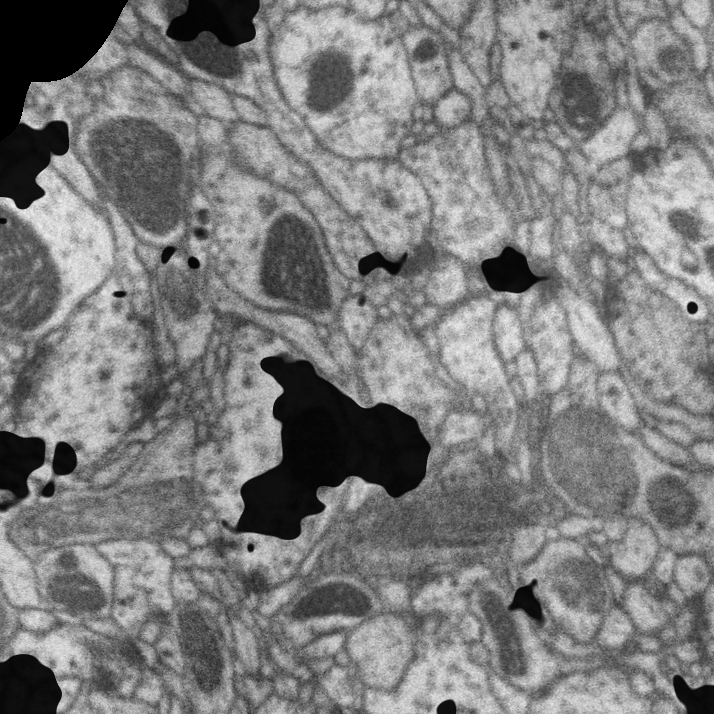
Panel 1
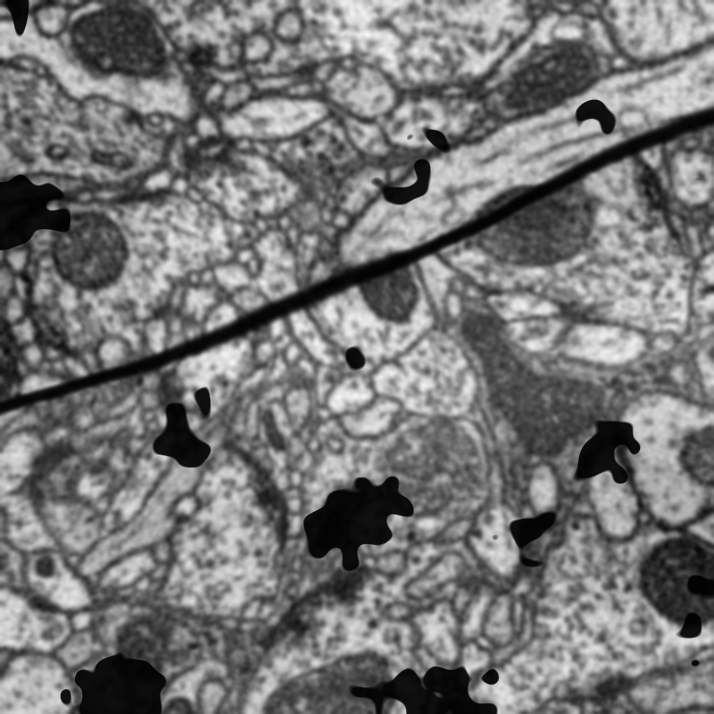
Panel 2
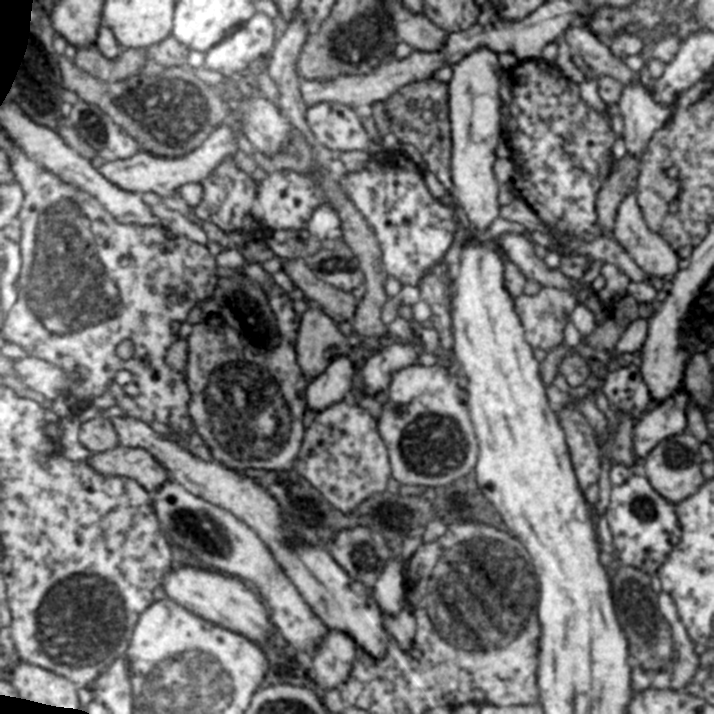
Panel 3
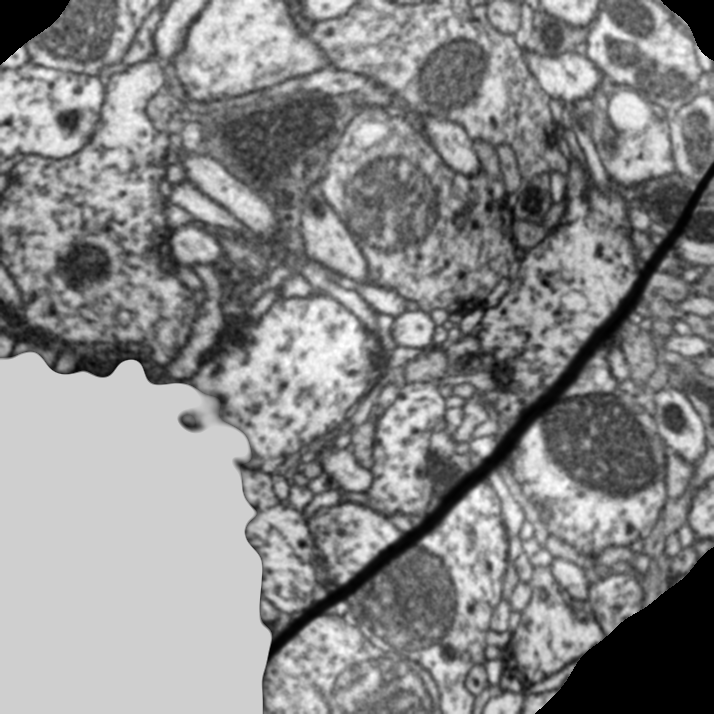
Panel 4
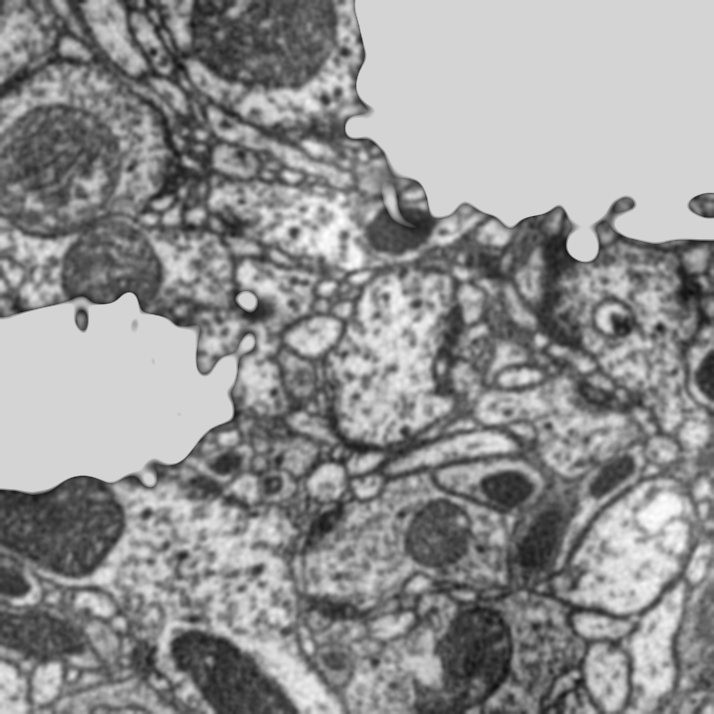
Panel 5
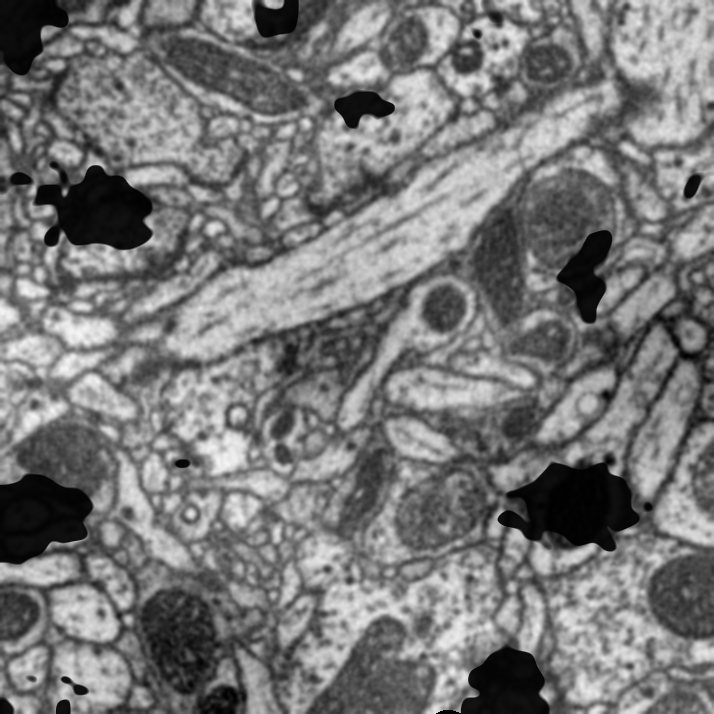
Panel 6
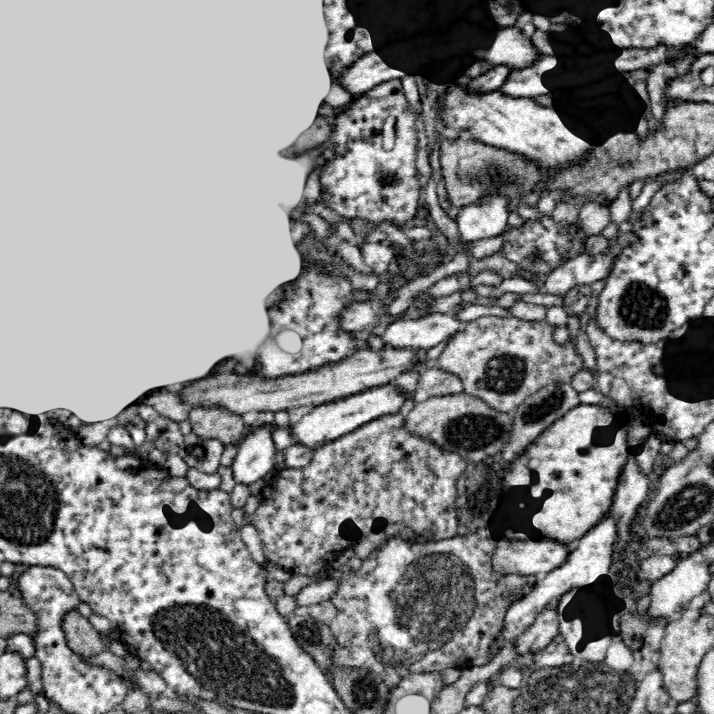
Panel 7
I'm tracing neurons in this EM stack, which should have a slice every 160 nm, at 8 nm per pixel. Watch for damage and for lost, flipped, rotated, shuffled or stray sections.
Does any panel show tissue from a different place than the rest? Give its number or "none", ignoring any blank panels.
1

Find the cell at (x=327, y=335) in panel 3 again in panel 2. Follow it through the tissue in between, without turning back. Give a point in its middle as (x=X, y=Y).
(x=378, y=420)

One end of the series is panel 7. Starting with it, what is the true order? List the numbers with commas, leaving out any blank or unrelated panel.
7, 5, 4, 2, 3, 6

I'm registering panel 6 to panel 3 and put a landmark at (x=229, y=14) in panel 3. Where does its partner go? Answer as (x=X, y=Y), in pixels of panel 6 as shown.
(x=69, y=592)

